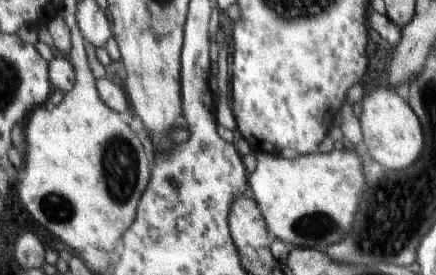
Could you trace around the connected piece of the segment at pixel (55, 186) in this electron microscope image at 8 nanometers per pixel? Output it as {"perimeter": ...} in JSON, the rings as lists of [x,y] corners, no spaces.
{"perimeter":[[[75,21],[68,27],[72,38],[69,61],[74,65],[76,80],[58,106],[41,106],[28,114],[24,167],[17,176],[16,189],[31,216],[73,250],[83,252],[86,246],[93,245],[112,254],[119,250],[123,233],[135,220],[138,202],[150,179],[149,160],[129,124],[101,100],[87,62],[84,38]]]}

